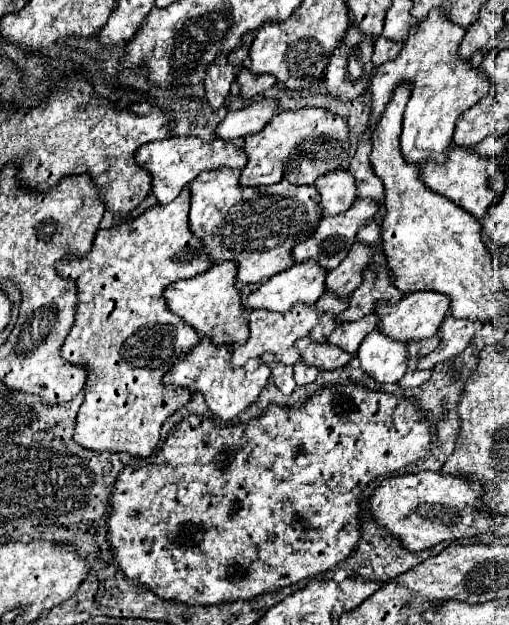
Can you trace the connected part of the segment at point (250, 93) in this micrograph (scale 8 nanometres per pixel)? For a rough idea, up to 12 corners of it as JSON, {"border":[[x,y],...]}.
{"border":[[249,69],[237,75],[243,99],[271,89],[273,75],[255,75]]}

